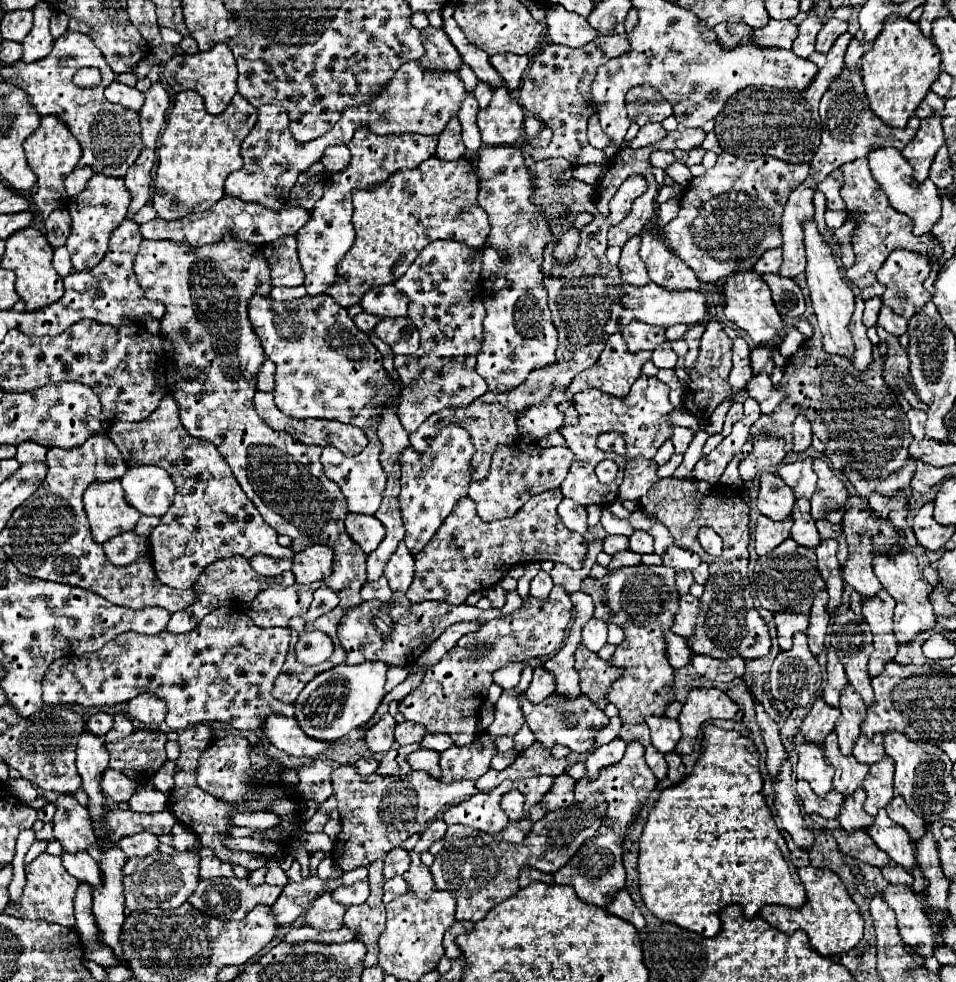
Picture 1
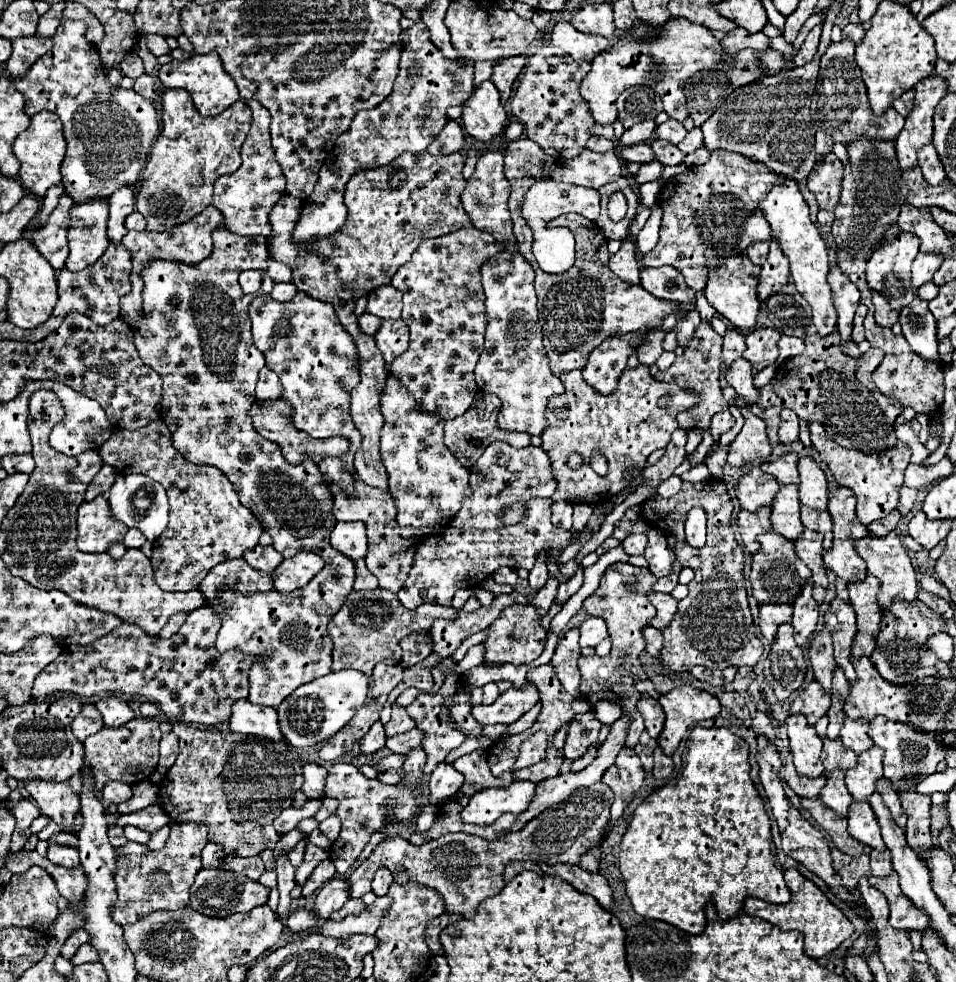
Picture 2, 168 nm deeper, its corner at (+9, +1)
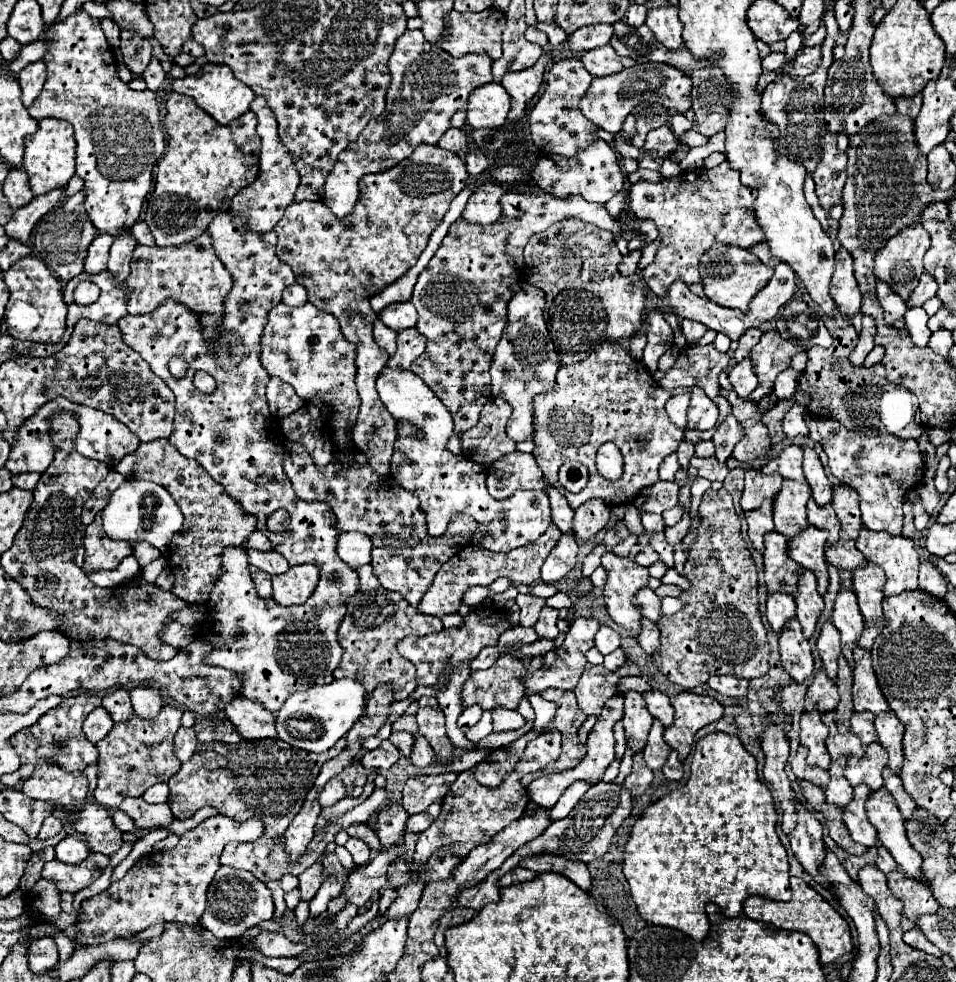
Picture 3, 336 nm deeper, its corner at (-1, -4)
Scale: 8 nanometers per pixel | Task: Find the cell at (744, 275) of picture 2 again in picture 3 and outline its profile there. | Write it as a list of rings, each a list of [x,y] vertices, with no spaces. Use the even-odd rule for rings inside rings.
[[[715,245],[711,247],[703,257],[703,265],[699,269],[703,277],[703,287],[707,299],[721,307],[741,309],[743,313],[749,311],[751,299],[769,283],[773,277],[773,269],[765,267],[749,249],[741,247],[729,247],[729,245]]]

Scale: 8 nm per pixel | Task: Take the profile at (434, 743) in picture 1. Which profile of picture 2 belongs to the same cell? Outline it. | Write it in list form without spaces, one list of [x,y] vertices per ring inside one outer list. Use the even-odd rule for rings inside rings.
[[[413,728],[409,732],[387,738],[387,748],[395,754],[407,754],[407,750],[413,750],[415,746],[421,746],[421,742],[423,742],[423,732]]]

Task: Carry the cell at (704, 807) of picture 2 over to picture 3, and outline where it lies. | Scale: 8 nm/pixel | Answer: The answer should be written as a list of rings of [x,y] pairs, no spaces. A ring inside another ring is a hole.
[[[709,733],[695,743],[689,781],[649,805],[635,821],[625,845],[623,873],[639,915],[653,925],[665,925],[703,941],[709,933],[709,919],[703,909],[707,901],[721,907],[725,917],[741,915],[747,897],[759,895],[775,901],[789,901],[789,863],[777,831],[777,811],[771,791],[757,777],[757,761],[743,747],[737,735]]]

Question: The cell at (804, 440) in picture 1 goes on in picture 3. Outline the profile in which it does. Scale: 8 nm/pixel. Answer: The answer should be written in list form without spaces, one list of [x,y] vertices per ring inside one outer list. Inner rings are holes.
[[[793,405],[783,419],[783,431],[787,437],[807,437],[809,429],[805,425],[805,407]]]

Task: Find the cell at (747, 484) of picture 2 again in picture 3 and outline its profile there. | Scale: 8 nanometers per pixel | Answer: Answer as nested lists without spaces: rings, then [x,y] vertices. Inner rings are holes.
[[[749,469],[745,473],[745,489],[741,497],[741,509],[753,511],[761,507],[765,499],[775,499],[777,491],[781,491],[783,477],[781,475],[765,475],[761,469]]]

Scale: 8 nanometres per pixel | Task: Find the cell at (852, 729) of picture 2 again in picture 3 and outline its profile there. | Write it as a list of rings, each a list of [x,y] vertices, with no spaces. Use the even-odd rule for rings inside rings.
[[[853,713],[851,717],[851,733],[855,733],[863,745],[871,745],[873,741],[877,741],[873,719],[875,717],[871,713]]]

